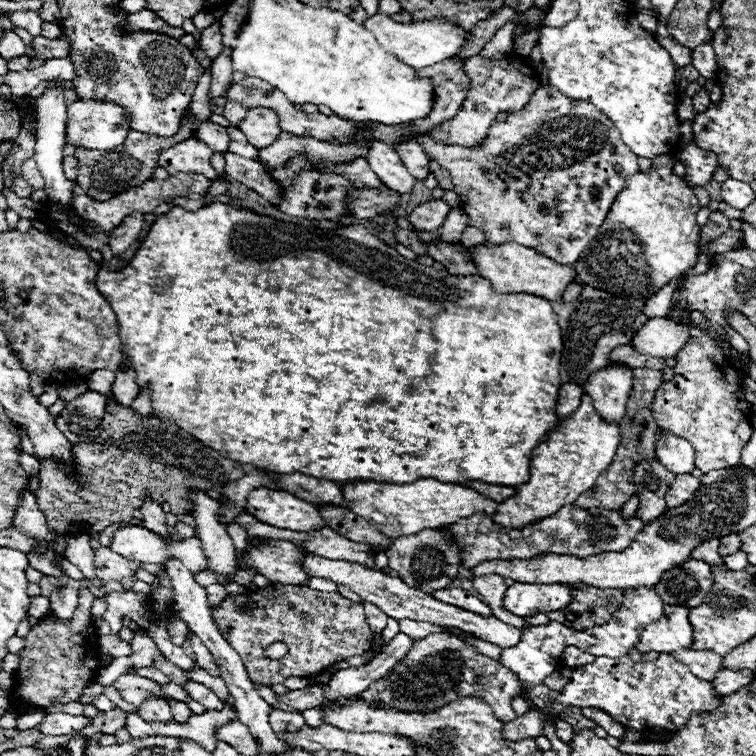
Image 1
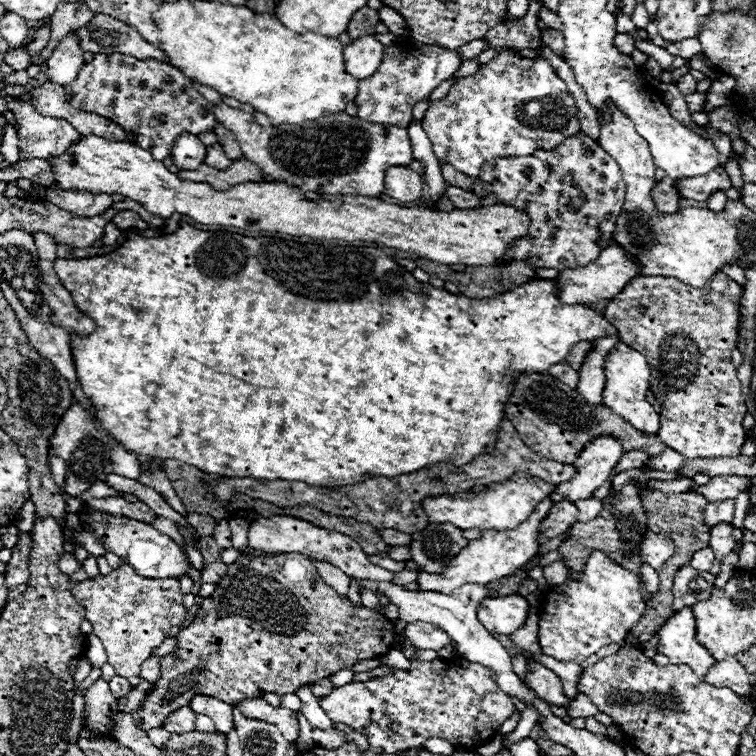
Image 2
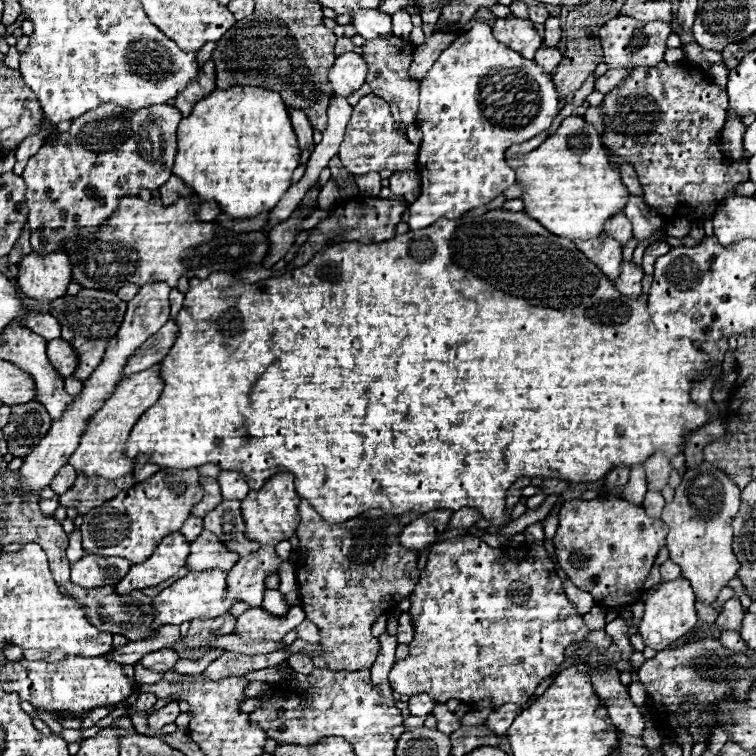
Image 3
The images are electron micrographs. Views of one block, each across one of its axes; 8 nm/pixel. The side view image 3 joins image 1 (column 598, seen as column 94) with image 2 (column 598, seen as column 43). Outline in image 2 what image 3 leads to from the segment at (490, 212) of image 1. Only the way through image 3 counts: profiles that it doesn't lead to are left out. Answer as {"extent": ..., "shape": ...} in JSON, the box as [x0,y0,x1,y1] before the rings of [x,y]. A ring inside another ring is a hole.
{"extent":[480,132,626,270],"shape":[[[582,132],[568,138],[562,146],[550,152],[538,150],[534,156],[526,158],[494,158],[482,166],[480,180],[488,192],[498,196],[500,204],[516,206],[530,216],[530,230],[526,238],[522,238],[508,250],[504,264],[512,260],[524,260],[540,268],[564,270],[592,262],[604,248],[610,246],[614,226],[626,198],[626,184],[622,180],[618,164]]]}

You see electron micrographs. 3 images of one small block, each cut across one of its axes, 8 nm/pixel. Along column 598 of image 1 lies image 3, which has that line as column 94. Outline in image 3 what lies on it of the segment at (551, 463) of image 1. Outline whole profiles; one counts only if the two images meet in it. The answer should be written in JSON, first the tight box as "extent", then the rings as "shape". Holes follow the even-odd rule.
{"extent":[70,364,164,480],"shape":[[[160,364],[148,368],[146,372],[132,374],[124,378],[114,394],[104,402],[104,406],[90,418],[88,430],[84,432],[80,446],[70,456],[70,464],[76,468],[76,472],[84,474],[86,478],[102,476],[106,480],[116,480],[120,476],[126,476],[134,470],[134,460],[126,458],[126,442],[134,428],[134,424],[140,420],[140,416],[158,400],[160,392],[164,388],[164,382],[160,378]]]}

